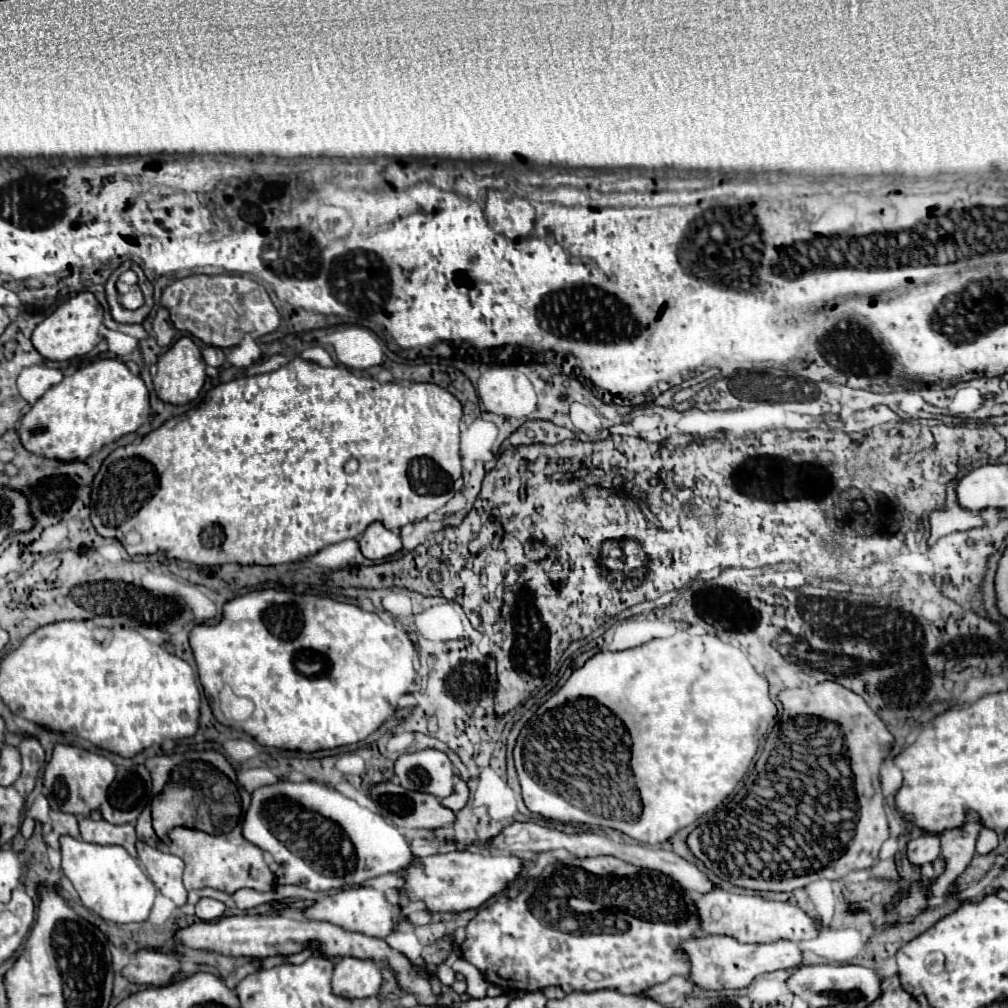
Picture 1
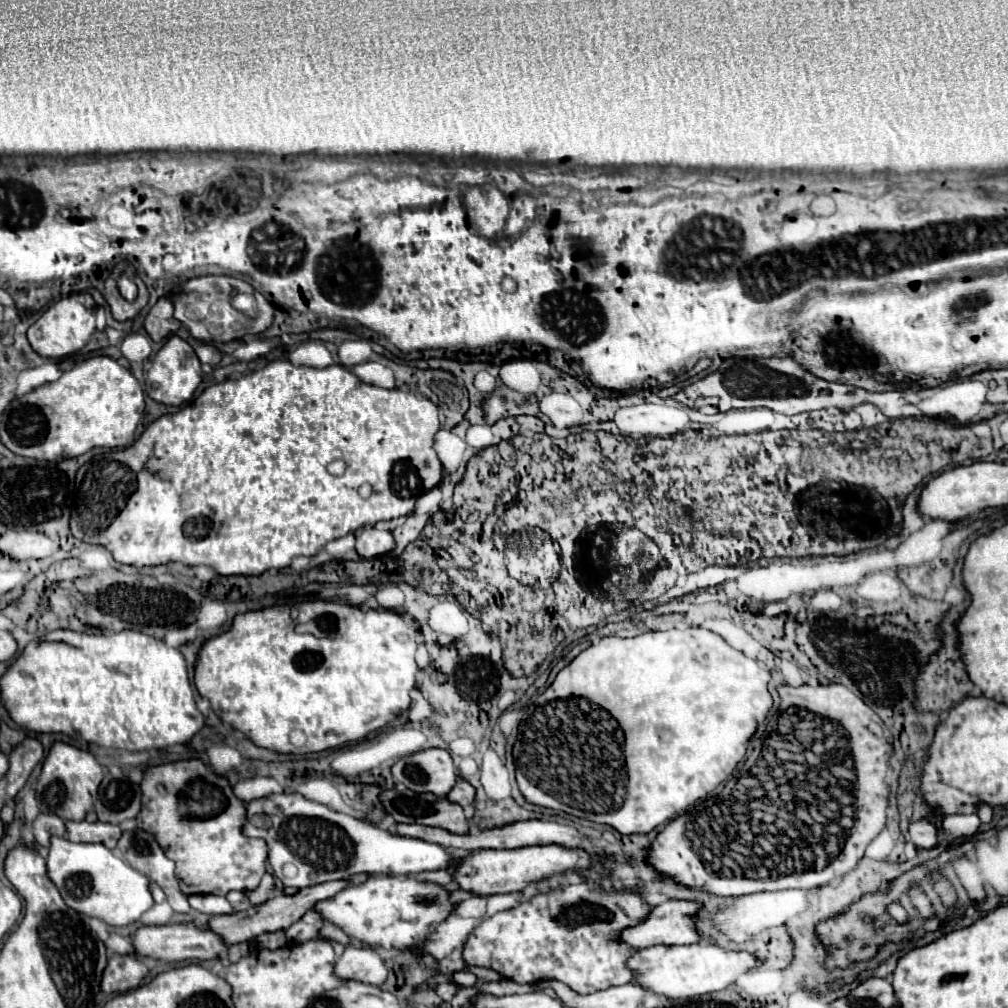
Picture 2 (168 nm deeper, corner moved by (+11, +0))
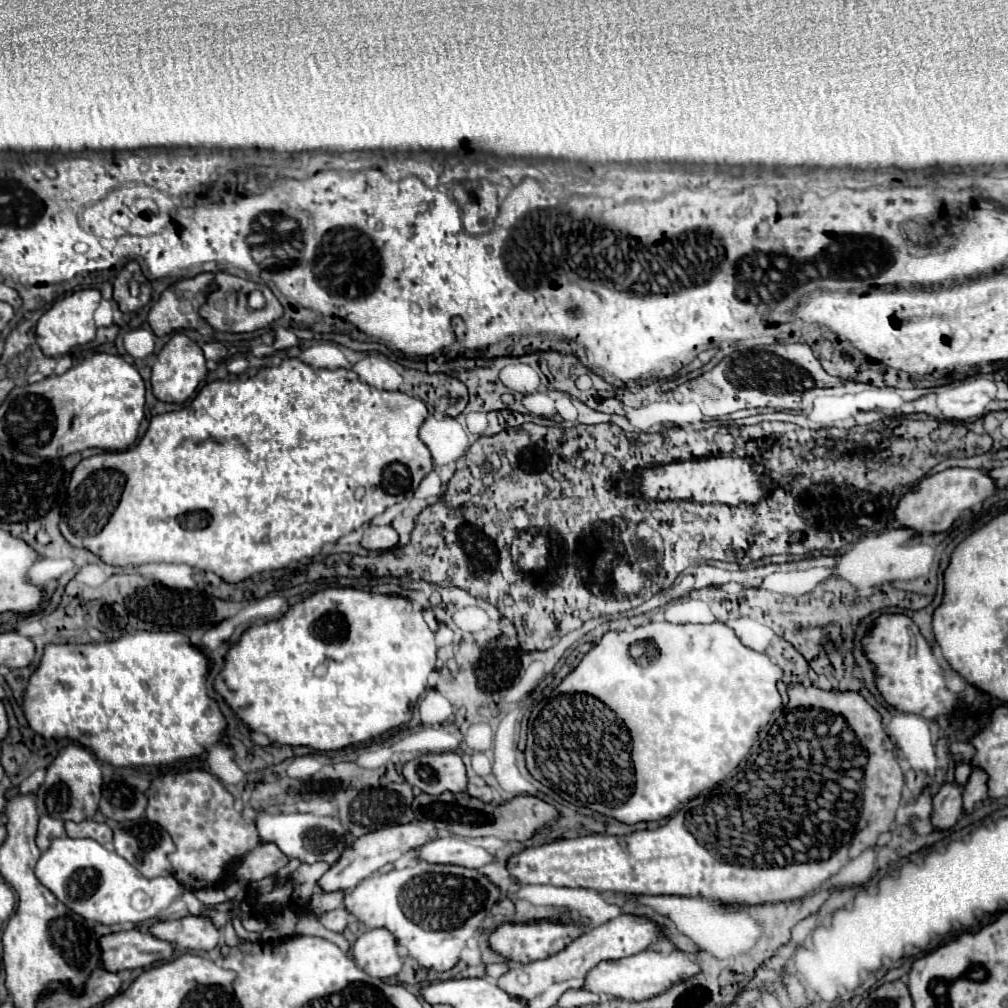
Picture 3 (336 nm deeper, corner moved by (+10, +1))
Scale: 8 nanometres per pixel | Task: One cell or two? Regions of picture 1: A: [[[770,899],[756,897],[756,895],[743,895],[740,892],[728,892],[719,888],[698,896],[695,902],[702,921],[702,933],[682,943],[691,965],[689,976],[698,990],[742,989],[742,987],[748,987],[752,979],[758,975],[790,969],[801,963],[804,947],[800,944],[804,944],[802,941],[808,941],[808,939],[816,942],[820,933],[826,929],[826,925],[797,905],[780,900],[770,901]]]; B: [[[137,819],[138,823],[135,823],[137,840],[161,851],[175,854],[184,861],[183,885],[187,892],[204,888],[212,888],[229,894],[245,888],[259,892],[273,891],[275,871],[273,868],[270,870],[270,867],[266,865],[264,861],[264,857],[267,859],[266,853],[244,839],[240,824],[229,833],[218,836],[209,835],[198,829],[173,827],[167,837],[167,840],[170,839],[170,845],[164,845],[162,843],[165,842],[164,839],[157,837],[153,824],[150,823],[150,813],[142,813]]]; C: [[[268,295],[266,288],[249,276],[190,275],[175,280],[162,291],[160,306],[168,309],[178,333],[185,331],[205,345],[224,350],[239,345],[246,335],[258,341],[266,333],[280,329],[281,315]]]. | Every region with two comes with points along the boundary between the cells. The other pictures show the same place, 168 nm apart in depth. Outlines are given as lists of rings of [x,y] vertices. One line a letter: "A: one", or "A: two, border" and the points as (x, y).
A: two, border (702, 933), (727, 934), (742, 942), (750, 943), (770, 942), (780, 938), (800, 943)
B: one
C: one

